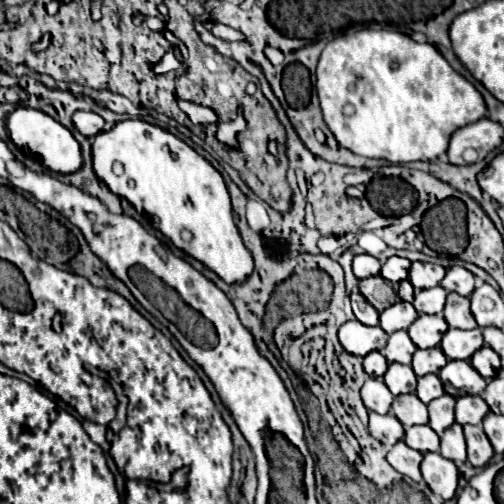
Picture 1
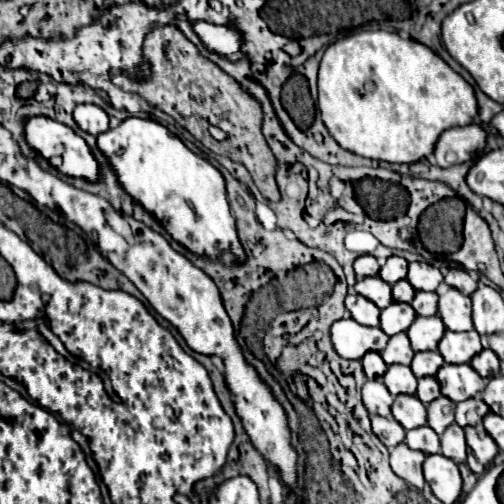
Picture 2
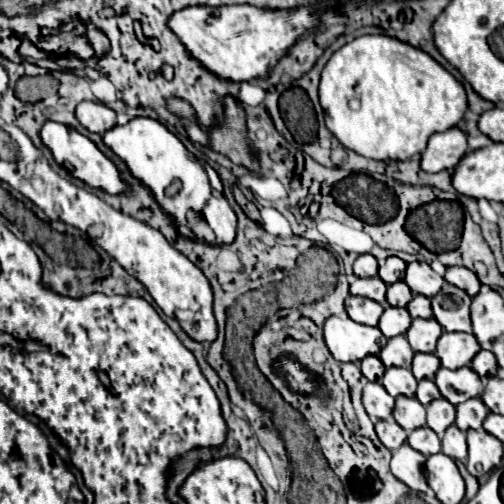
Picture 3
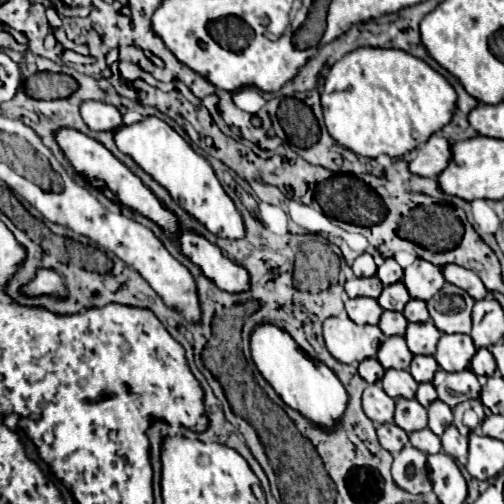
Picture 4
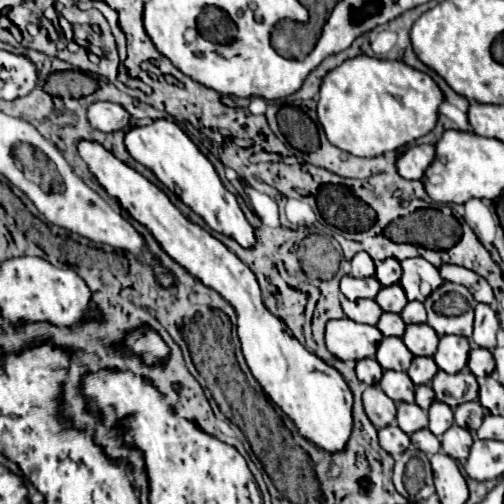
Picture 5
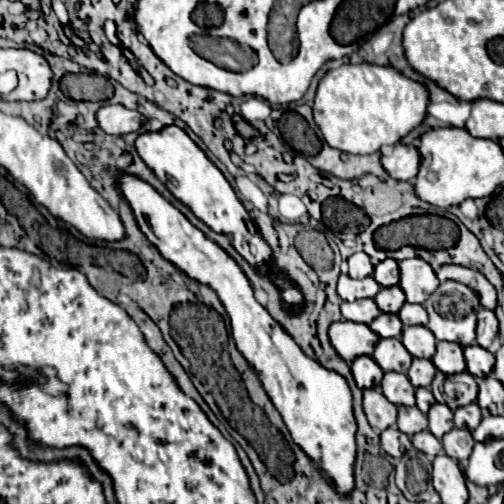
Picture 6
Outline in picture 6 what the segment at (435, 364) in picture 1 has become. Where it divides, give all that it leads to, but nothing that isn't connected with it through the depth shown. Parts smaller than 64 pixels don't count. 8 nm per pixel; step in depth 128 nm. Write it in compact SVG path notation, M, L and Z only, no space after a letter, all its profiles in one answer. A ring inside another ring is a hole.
M412 360L412 366L408 370L408 378L414 388L430 388L436 374L436 366L430 360Z

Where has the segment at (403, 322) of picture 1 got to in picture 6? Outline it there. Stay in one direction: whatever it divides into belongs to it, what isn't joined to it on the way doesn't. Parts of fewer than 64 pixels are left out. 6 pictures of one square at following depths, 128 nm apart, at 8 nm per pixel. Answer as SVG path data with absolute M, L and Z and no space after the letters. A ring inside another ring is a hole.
M380 314L372 324L370 330L376 332L380 338L400 338L402 322L396 314Z

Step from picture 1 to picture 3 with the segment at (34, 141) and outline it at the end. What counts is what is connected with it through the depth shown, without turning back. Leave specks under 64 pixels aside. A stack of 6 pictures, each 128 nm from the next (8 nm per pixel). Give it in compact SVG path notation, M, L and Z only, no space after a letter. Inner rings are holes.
M48 120L48 122L44 124L44 128L40 130L40 136L42 136L42 142L50 148L52 156L54 156L54 160L56 160L58 164L66 164L66 162L70 164L70 174L72 174L74 178L86 182L86 184L92 186L92 188L100 188L100 190L104 190L106 194L112 194L112 196L128 192L128 184L122 180L120 170L114 166L114 162L112 162L110 158L106 158L106 156L98 150L98 146L96 146L90 138L82 136L82 134L76 132L74 128L68 128L68 126L64 126L64 124L50 122L50 120Z

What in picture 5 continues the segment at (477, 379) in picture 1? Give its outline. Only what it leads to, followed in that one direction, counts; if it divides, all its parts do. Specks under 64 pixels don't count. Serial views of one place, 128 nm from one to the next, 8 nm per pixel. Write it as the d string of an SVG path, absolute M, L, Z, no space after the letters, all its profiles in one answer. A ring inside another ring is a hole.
M440 370L432 380L432 388L436 400L448 404L452 410L462 402L478 398L478 382L468 370L462 370L458 374L446 374L444 370Z

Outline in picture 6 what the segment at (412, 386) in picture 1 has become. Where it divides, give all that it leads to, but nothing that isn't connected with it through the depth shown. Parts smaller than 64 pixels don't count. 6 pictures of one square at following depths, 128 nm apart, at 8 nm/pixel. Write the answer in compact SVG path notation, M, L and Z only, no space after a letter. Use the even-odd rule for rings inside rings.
M386 372L382 378L382 394L396 406L414 406L414 388L406 374Z

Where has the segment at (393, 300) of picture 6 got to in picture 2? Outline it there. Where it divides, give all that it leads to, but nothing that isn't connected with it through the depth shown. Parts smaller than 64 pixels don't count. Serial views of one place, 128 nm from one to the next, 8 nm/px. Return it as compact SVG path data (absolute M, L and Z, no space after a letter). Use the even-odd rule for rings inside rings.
M400 280L392 286L392 298L394 302L410 302L414 298L416 290L410 286L408 280Z

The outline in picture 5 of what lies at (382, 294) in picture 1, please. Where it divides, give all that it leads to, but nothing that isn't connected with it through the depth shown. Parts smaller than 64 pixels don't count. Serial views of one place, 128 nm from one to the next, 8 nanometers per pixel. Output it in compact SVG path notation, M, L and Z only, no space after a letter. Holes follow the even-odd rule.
M344 276L340 280L340 290L348 300L360 300L360 298L376 298L378 290L382 288L382 284L370 276L370 278L352 278L352 276Z

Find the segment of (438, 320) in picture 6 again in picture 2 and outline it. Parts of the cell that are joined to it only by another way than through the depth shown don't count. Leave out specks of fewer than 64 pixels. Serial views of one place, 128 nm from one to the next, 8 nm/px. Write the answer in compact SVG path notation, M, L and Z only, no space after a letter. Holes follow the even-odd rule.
M448 288L444 294L440 294L438 314L444 326L452 332L468 332L474 328L470 318L470 296L456 288Z

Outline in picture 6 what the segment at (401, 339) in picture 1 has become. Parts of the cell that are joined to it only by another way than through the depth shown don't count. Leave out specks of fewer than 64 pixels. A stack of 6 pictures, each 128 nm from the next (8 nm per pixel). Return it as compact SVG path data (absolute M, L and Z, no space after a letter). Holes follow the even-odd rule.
M386 338L376 344L376 350L372 358L378 362L378 366L388 372L408 372L412 356L408 356L408 350L402 346L398 338Z

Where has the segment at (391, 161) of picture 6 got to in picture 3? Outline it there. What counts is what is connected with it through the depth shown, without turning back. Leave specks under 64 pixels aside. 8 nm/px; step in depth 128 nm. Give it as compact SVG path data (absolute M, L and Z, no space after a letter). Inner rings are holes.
M456 126L446 132L432 134L428 140L426 150L422 152L420 168L424 172L442 172L442 170L452 170L458 160L466 154L468 144L466 144L466 134Z

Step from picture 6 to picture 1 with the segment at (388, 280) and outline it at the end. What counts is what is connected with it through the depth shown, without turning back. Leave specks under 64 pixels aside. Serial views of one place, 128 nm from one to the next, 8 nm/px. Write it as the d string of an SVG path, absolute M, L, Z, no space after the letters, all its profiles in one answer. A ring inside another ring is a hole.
M392 256L392 258L388 258L388 262L382 266L380 276L384 276L386 280L390 280L392 284L398 284L400 280L406 280L406 278L408 278L408 268L410 268L410 260L408 260L408 258Z

